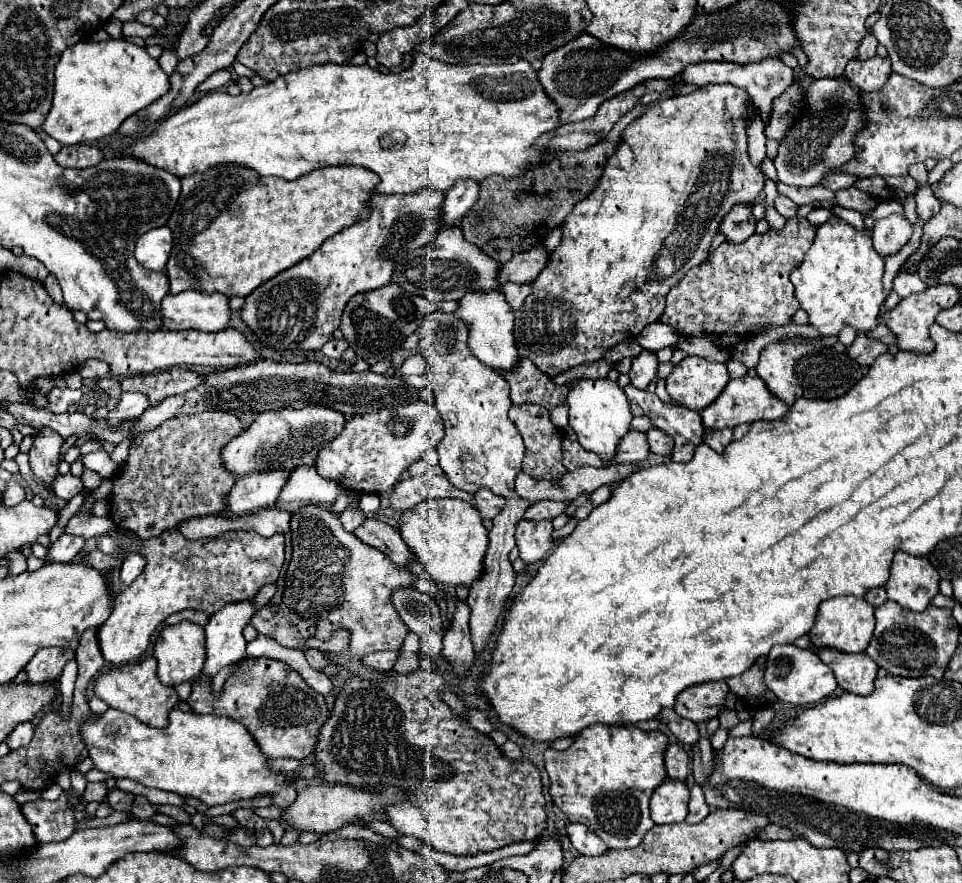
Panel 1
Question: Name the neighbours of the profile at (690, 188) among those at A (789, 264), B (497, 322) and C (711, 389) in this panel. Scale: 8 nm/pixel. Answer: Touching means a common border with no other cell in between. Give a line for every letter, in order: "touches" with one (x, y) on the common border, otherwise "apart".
A: touches (677, 284)
B: touches (515, 336)
C: apart

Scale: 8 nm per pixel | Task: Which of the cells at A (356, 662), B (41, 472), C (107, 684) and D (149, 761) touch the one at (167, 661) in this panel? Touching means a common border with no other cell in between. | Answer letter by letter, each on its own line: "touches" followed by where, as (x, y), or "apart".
A: apart
B: apart
C: touches (157, 674)
D: apart

